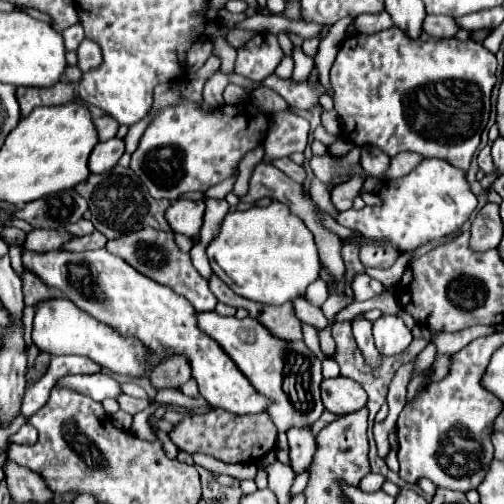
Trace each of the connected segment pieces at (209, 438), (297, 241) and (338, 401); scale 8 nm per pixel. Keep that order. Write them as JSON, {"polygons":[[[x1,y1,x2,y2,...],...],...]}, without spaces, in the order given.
{"polygons":[[[209,410,205,414,193,414,185,416,171,432,171,440,187,450,189,454,201,452,215,456,217,460,223,462,237,462,237,464,247,464,247,462,257,462,265,454,269,454,275,448,277,440,277,428,273,422,265,422,265,414,253,414,253,416,233,416,225,410]],[[283,202,229,212,221,222,219,236,209,244,207,256,211,270,235,294,271,306,281,306,303,296,321,270,311,230]],[[343,376,323,380,321,398,323,398,325,408,337,416,349,414,367,404,367,394,361,388,361,384]]]}

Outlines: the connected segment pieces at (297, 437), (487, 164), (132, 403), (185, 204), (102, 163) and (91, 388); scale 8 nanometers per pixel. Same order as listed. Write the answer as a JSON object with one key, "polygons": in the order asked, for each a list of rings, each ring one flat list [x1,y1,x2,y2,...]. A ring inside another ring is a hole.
{"polygons":[[[303,426,303,428,289,428,287,438,291,446,291,452,289,452,291,466,295,474,301,474,311,464,313,454,317,450,315,434,311,432,311,426]],[[487,144,481,152,479,152,479,156,477,156,477,164,479,164,479,168,483,170,483,172,493,172,493,162,491,162,491,146]],[[123,394,117,402,119,402,121,410,125,410,125,412,129,412,129,414,137,414,137,412,141,412,141,410,145,410,145,408,149,408,149,406,151,406,151,402,149,402,149,400,131,398,131,396,127,396,127,394]],[[175,200,171,206,165,210,167,224,175,234,185,234,189,238,197,236,203,224,203,212,205,212,205,202,191,202,191,200]],[[119,138,99,142,89,156,89,172,91,174,109,172,117,164,117,160,123,156,123,152,125,152,125,144]],[[97,372,97,374,85,374,85,376,65,376,59,380,61,386,67,386,71,390,77,390,97,402,103,402,105,398,119,398,123,394,119,382,115,382,111,376]]]}

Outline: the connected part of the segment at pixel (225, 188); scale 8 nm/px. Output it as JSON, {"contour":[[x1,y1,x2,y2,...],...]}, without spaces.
{"contour":[[237,176,227,178,227,180,219,182,217,186,213,186,213,188,209,188,209,190,205,190,205,192,203,192,203,200,211,200,211,198,225,198,225,196,231,192,231,188,233,188,235,178,237,178]]}

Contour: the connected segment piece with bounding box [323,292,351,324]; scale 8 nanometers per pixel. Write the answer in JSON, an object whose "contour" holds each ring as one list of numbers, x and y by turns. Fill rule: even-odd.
{"contour":[[329,294,329,298,327,298,327,302,323,304,323,312,325,312,325,316,329,318,329,324,333,324,333,316,335,316,335,312,339,312,341,308,345,308,345,304,349,304,351,302,351,298,349,296,339,296,339,294]]}

